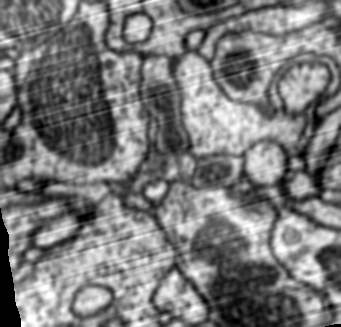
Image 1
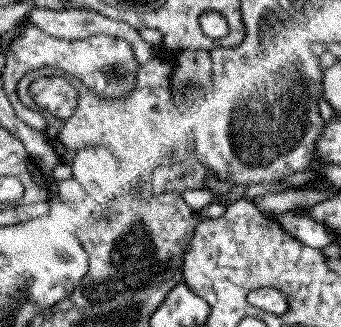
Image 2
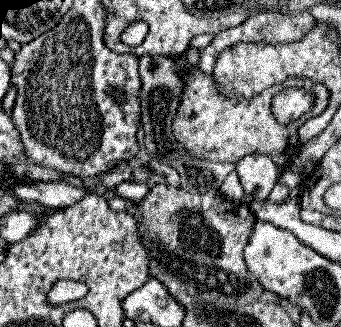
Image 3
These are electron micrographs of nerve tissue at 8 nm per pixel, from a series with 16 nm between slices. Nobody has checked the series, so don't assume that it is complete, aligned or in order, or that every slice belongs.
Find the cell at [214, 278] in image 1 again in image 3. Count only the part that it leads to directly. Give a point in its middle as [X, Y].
[195, 242]

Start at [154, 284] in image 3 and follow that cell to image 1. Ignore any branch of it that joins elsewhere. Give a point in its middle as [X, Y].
[175, 295]

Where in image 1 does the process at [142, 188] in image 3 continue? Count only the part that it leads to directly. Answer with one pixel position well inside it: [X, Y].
[156, 192]

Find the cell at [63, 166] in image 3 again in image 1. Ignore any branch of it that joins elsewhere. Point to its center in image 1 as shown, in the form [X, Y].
[82, 120]

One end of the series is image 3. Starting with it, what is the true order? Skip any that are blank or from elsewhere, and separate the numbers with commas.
3, 2, 1

